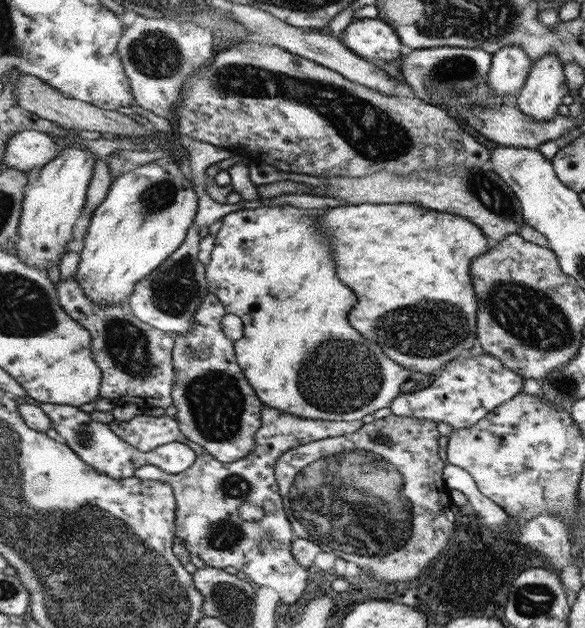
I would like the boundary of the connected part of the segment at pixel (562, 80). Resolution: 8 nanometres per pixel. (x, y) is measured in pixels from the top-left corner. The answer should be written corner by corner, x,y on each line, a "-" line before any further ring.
556,54
535,61
527,81
516,97
517,109
539,122
558,114
562,98
569,95
563,61

